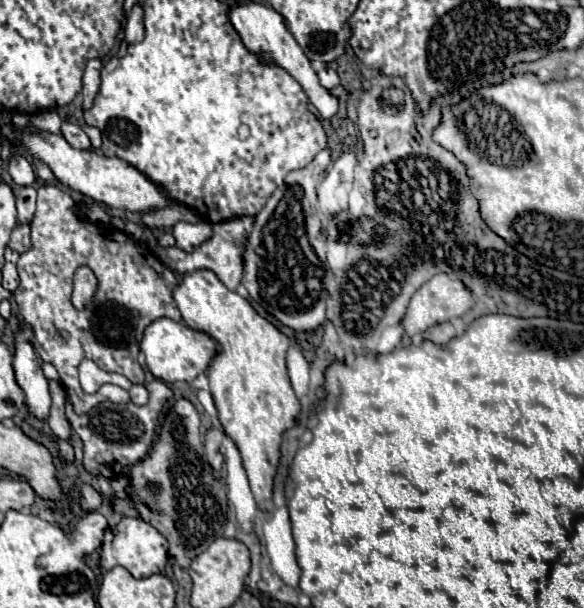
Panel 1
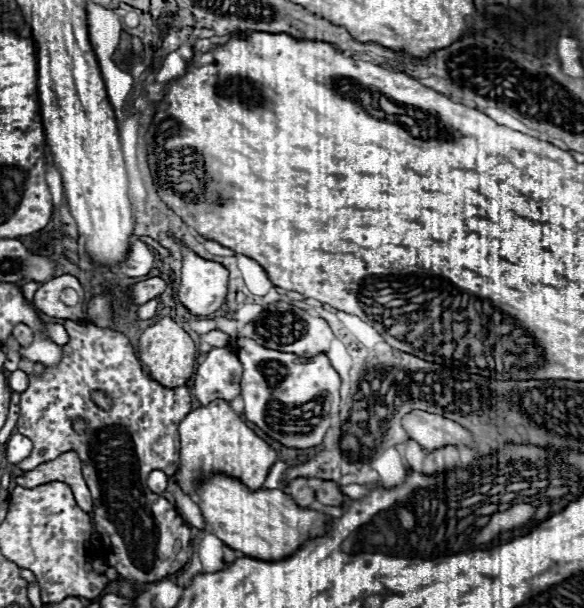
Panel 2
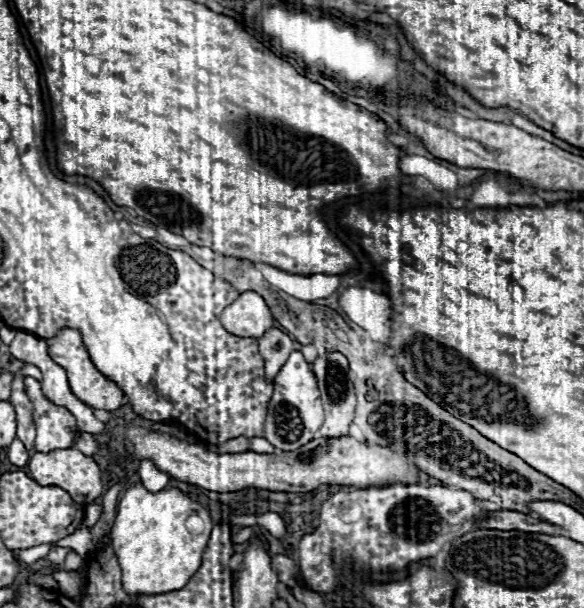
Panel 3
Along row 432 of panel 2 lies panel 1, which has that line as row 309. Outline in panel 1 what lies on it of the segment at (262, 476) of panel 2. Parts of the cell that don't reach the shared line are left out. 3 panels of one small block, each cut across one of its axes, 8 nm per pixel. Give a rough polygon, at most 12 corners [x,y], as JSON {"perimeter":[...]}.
{"perimeter":[[212,270],[172,298],[220,352],[208,368],[220,424],[258,508],[300,402],[290,340]]}

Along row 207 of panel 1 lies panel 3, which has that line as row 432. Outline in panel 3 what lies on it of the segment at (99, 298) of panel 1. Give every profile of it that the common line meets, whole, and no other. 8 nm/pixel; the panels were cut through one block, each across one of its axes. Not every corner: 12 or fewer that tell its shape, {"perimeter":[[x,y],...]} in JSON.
{"perimeter":[[24,378],[34,404],[36,450],[66,450],[78,434],[74,416]]}

